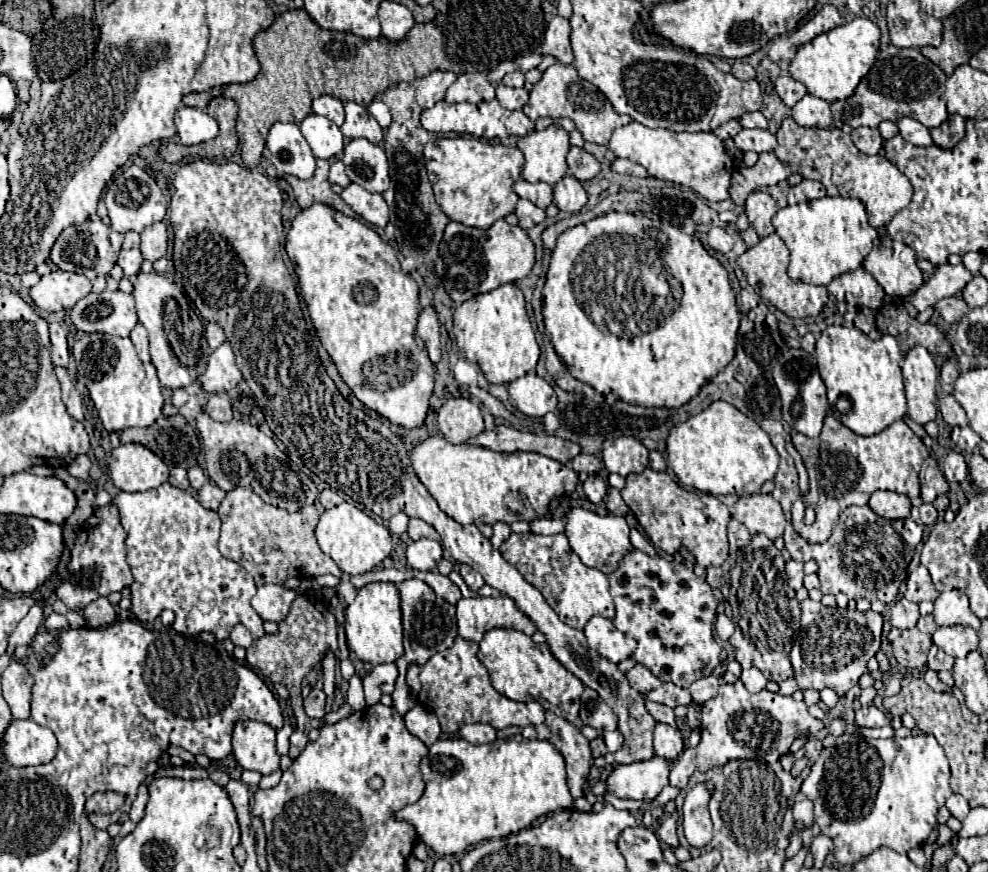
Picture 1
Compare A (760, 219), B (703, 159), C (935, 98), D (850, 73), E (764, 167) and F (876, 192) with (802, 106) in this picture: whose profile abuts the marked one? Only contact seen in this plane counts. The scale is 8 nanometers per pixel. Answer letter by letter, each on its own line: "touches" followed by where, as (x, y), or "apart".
A: apart
B: apart
C: touches (831, 111)
D: touches (819, 98)
E: apart
F: touches (806, 126)

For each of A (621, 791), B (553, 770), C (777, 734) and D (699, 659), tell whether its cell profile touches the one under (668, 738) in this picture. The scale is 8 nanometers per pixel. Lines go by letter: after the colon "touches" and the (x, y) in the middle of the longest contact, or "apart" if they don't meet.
A: touches (663, 758)
B: apart
C: touches (680, 754)
D: apart

